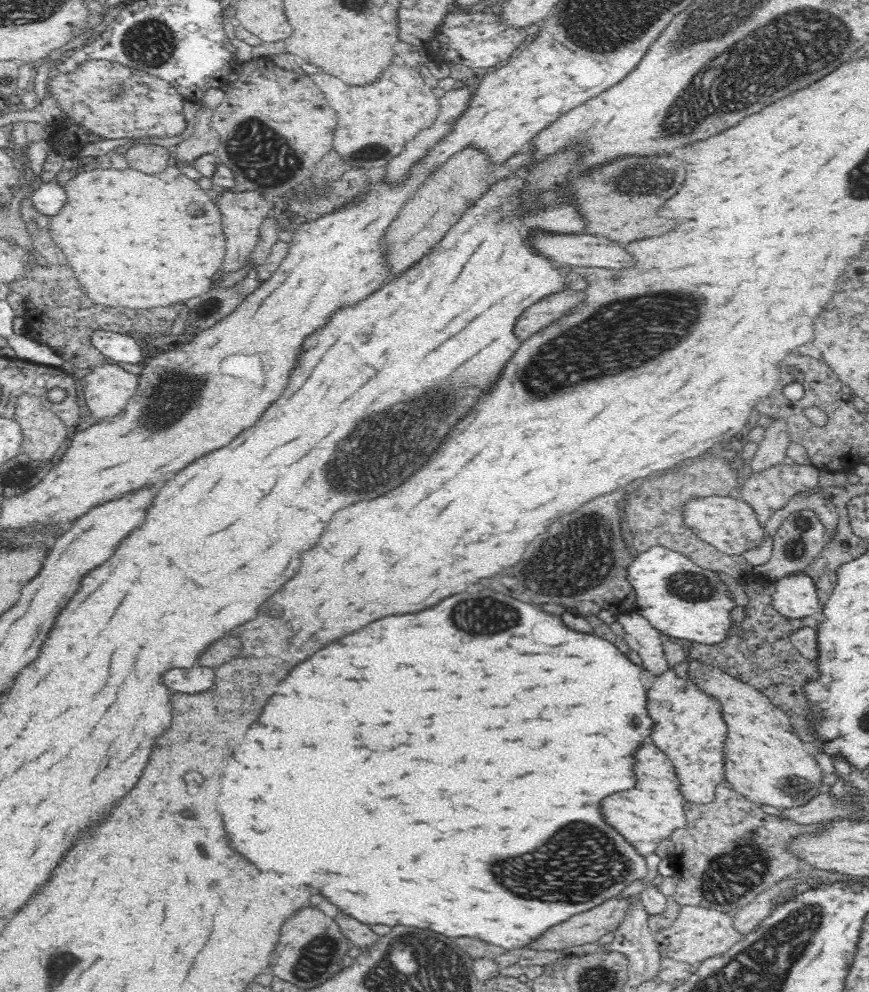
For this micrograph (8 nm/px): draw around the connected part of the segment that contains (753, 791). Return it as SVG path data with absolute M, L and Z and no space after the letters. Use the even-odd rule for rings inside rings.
M693 662L689 673L696 685L722 703L722 716L728 725L725 779L745 800L758 807L792 810L808 804L822 792L825 773L818 766L812 748L799 737L799 730L782 709L753 686L718 667Z

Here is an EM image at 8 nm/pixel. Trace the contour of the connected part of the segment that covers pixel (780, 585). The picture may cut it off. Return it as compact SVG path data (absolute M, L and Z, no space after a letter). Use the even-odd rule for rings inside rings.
M803 572L776 580L772 604L788 620L804 620L822 612L818 604L817 588L810 576Z

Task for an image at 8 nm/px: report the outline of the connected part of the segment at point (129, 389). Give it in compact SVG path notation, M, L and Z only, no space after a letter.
M108 362L92 368L81 378L91 419L104 421L124 410L138 390L138 380L137 370L120 364Z

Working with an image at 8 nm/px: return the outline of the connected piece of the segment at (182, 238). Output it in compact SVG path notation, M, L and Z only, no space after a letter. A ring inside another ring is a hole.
M179 166L176 168L166 167L160 174L156 176L146 176L142 172L136 170L94 170L87 168L78 172L76 178L72 178L66 186L68 192L68 204L56 214L52 216L50 222L50 234L56 240L56 244L64 250L64 254L70 260L70 266L74 268L78 280L84 284L88 296L104 306L122 306L122 308L132 308L132 310L144 310L144 308L156 308L156 306L170 306L176 302L184 302L190 298L198 298L202 294L206 294L208 290L212 290L212 278L216 276L216 272L220 270L224 258L226 258L226 238L222 232L222 214L216 206L216 202L212 202L210 196L200 187L198 181L194 181L188 176L182 174Z

